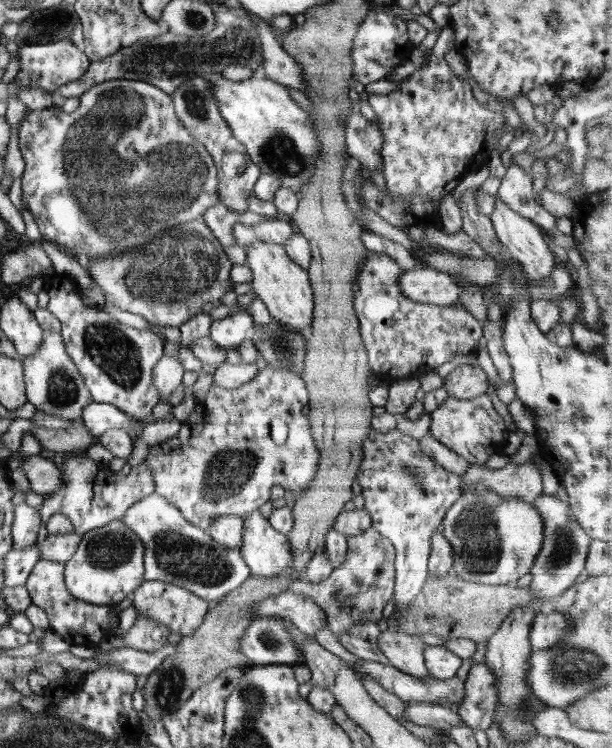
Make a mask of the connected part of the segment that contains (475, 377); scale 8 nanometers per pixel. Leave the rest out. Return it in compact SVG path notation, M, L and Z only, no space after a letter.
M463 365L452 370L443 380L449 397L471 400L485 394L490 386L487 375L478 365Z

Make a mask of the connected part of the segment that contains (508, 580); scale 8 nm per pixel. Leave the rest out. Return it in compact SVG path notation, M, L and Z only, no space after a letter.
M463 482L463 490L460 494L462 497L448 509L442 522L444 536L447 541L450 541L454 553L452 573L468 582L487 585L514 585L520 577L530 572L534 559L540 552L541 542L544 540L540 511L532 503L500 499L496 492L492 492L481 482L474 484Z

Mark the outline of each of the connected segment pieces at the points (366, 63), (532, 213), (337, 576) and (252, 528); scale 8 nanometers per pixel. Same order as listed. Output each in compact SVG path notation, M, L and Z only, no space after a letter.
M384 9L371 10L366 19L358 26L353 40L351 57L353 58L353 78L367 85L375 80L384 79L394 68L409 59L415 45L408 37L406 21L394 17Z
M513 164L501 179L497 195L520 216L529 218L544 231L557 229L557 218L552 216L540 203L534 199L533 178L518 165Z
M373 526L359 535L347 538L347 549L343 561L326 580L312 584L306 579L298 578L282 591L299 592L313 598L318 606L325 610L329 629L339 640L339 632L356 623L375 621L383 624L382 610L392 600L395 587L395 548L382 533Z
M254 510L243 518L242 558L258 578L274 578L291 570L293 550L285 534L272 528L270 521Z

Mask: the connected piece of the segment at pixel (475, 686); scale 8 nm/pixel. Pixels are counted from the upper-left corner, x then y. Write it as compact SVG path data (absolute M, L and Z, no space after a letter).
M486 661L480 662L469 670L465 687L465 697L458 714L472 729L485 732L494 722L499 697L497 676L489 669Z

